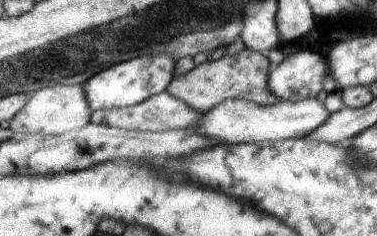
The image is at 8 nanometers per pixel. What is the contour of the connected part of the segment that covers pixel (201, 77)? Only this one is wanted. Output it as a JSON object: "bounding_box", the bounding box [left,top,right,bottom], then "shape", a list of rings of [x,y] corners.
{"bounding_box":[168,48,282,114],"shape":[[[246,48],[239,54],[225,55],[218,61],[207,61],[188,73],[179,74],[169,84],[168,91],[203,114],[215,109],[223,101],[233,99],[243,99],[260,105],[274,105],[281,102],[282,98],[279,98],[269,86],[272,67],[273,63],[269,61],[266,53]]]}

